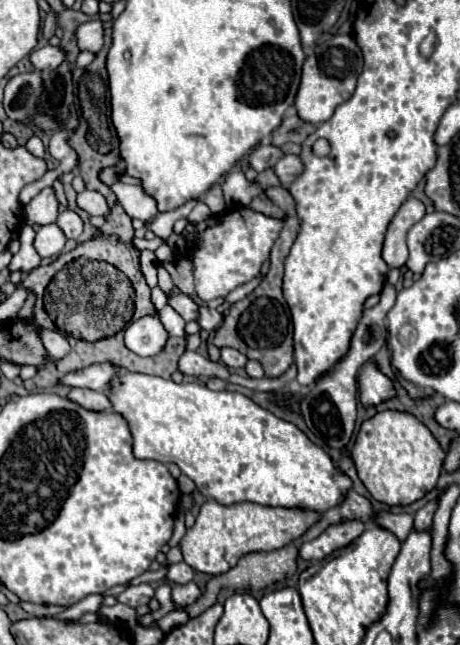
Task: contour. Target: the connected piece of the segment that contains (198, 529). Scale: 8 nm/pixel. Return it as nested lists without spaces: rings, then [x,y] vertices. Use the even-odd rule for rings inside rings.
[[[207,501],[197,521],[183,539],[179,541],[183,561],[199,573],[205,575],[221,575],[227,573],[237,561],[253,551],[275,551],[281,549],[295,539],[299,539],[315,521],[319,513],[303,511],[303,509],[283,509],[283,507],[263,507],[257,503],[237,503],[237,505],[219,505],[217,501]]]

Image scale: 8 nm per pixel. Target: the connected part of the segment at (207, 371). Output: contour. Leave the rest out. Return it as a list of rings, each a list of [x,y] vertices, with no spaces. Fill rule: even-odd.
[[[185,351],[179,359],[179,371],[183,375],[193,375],[193,377],[219,377],[223,381],[229,379],[229,371],[225,365],[215,363],[197,351]]]

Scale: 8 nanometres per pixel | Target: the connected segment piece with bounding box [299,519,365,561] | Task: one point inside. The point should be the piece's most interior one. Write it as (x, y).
(341, 534)

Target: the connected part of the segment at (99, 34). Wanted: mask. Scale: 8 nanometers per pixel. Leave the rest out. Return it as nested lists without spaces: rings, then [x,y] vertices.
[[[97,19],[97,21],[89,21],[89,23],[79,25],[77,45],[81,51],[97,53],[103,47],[103,23]]]

